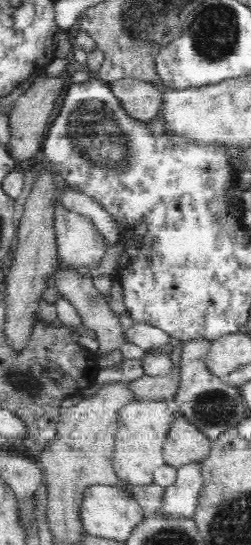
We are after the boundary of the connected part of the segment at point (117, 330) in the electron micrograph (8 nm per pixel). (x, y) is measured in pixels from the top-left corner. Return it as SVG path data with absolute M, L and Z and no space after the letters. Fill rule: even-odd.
M62 268L60 275L57 275L53 279L52 284L60 284L60 286L57 286L60 297L73 305L77 313L79 313L83 325L87 327L87 329L95 331L96 340L99 343L98 351L106 352L106 354L109 355L109 353L113 353L115 349L118 349L121 344L125 343L123 335L125 330L121 328L119 318L117 318L113 310L109 308L109 303L103 298L104 294L95 289L90 274L79 274L75 270Z

